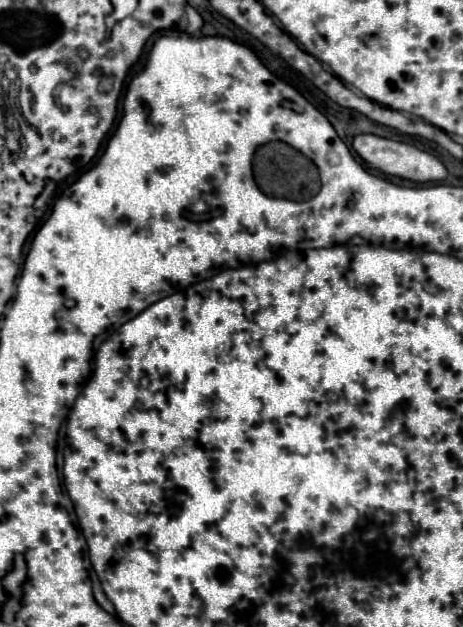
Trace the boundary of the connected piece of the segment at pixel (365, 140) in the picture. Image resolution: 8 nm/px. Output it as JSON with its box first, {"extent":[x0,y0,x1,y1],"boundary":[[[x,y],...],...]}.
{"extent":[353,133,447,183],"boundary":[[[361,133],[361,135],[355,135],[353,149],[359,153],[359,157],[367,165],[371,165],[373,169],[377,169],[381,173],[387,173],[387,175],[411,179],[411,181],[417,181],[417,183],[433,183],[433,181],[443,181],[447,177],[445,165],[435,155],[431,155],[427,151],[421,151],[411,143],[385,139],[385,137],[373,135],[373,133]]]}

